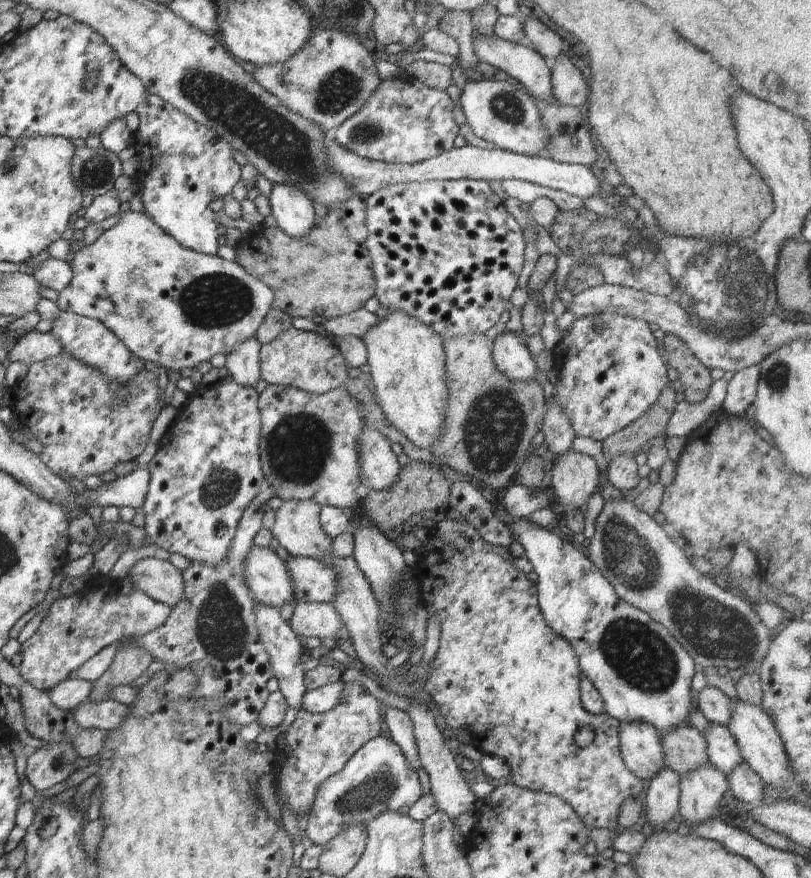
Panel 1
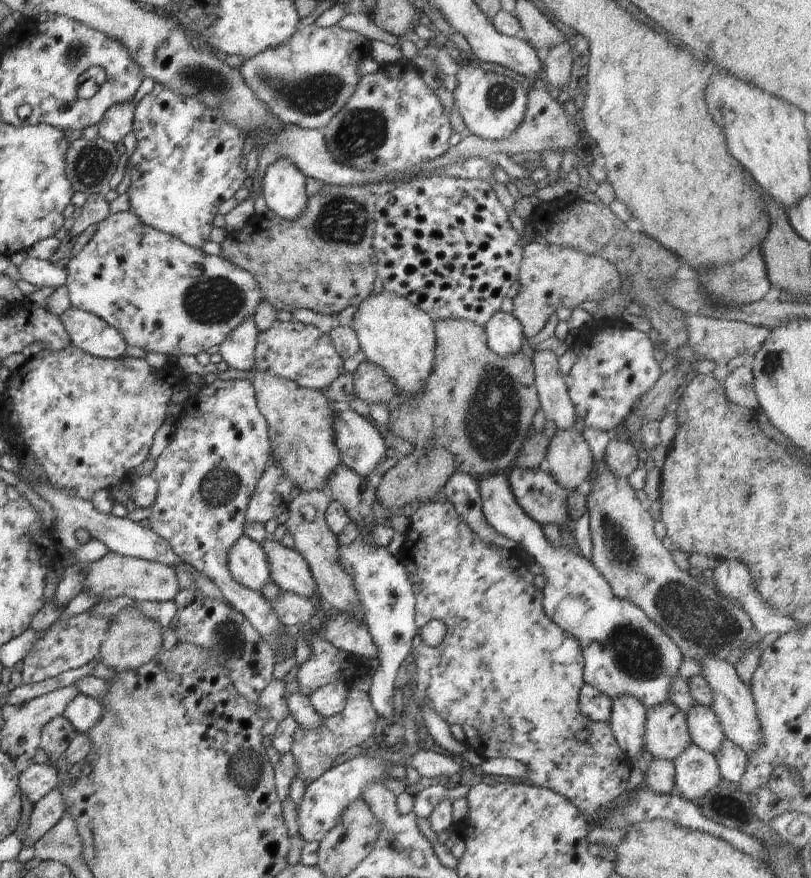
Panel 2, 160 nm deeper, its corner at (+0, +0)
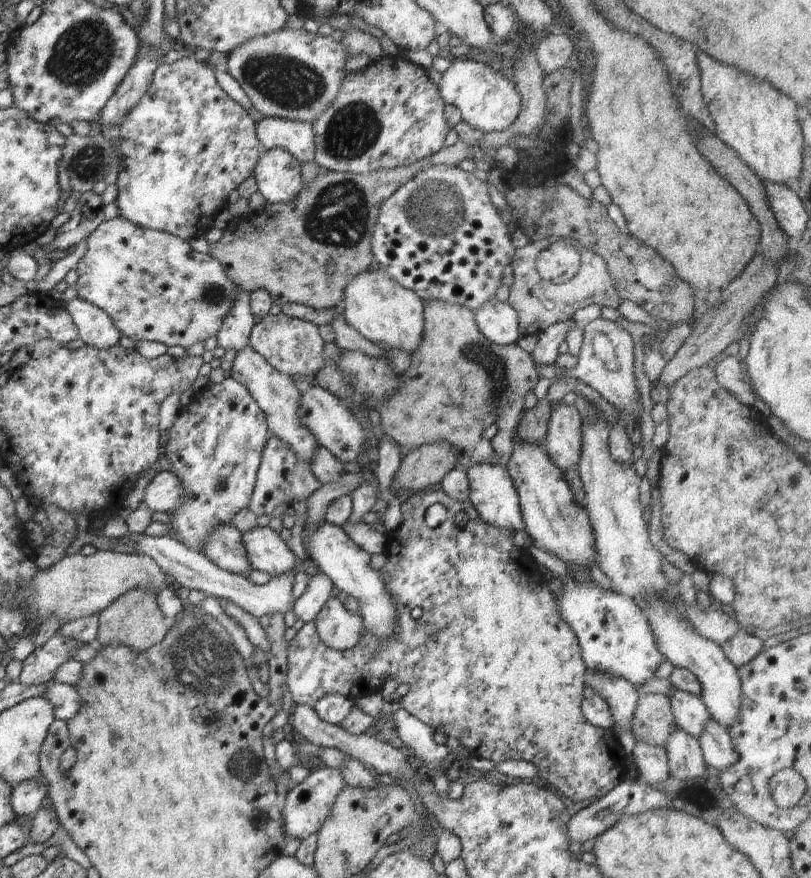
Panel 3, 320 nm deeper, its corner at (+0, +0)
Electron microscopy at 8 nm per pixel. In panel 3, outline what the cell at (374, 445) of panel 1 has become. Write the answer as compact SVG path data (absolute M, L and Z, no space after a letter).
M311 383L308 390L300 392L300 422L313 437L316 437L320 446L327 448L342 463L354 462L358 454L362 452L368 430L362 429L362 426L356 421L352 412L344 406L344 403L325 388Z

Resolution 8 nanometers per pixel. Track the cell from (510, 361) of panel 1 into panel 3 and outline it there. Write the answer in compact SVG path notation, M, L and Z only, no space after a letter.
M489 298L473 313L480 332L497 345L506 346L521 338L517 312L507 301Z

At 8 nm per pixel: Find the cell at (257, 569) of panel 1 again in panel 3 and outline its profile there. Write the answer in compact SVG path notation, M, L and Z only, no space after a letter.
M230 523L218 525L201 546L201 552L216 566L231 573L248 576L253 568L241 536L242 533Z

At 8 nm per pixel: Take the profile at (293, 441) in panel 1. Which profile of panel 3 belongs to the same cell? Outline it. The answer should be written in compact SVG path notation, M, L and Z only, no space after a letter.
M249 344L236 353L230 377L248 389L256 404L265 414L270 434L280 437L296 453L296 456L309 464L314 451L320 447L316 437L300 422L299 400L301 392L296 388L290 376L276 370L268 364L261 354L258 354Z

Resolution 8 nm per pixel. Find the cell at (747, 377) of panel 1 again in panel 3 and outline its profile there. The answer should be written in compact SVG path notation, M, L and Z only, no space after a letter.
M736 357L722 358L714 366L718 382L745 405L759 406L760 402L754 390L744 382L742 366Z

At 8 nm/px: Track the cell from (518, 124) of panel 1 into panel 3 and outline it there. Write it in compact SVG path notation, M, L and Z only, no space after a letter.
M474 59L453 62L442 73L437 87L446 104L455 106L465 122L484 133L506 130L521 111L521 96L512 80L506 79L490 65Z

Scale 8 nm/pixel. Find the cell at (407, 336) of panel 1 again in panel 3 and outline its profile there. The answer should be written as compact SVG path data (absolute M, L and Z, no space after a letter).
M368 269L346 283L342 305L343 316L365 339L382 342L391 348L404 349L410 356L420 344L424 330L423 300L399 285L382 269Z

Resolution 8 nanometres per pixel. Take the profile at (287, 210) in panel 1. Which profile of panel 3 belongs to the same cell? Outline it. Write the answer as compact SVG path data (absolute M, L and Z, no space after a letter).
M280 147L263 150L253 170L260 194L267 203L290 202L303 189L299 160Z

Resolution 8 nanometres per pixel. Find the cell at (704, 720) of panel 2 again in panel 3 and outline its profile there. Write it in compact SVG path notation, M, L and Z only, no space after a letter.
M674 686L666 696L669 698L677 728L699 740L706 722L708 722L708 719L712 719L700 697L684 692Z

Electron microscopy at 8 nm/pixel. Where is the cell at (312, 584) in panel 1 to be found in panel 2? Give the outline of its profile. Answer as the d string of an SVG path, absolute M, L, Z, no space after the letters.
M271 537L259 544L264 550L270 565L271 580L282 591L290 591L301 597L319 600L317 584L310 572L308 563L296 550L282 545Z

